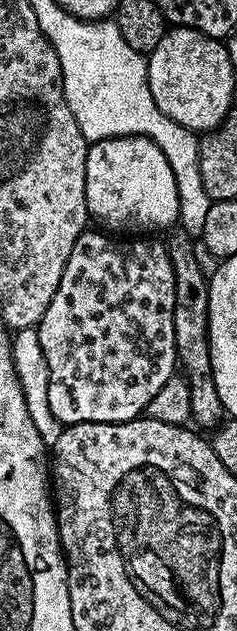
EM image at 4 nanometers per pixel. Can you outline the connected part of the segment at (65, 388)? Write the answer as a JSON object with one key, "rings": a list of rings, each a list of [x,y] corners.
{"rings":[[[88,229],[81,233],[81,237],[77,237],[77,245],[73,245],[73,253],[69,253],[65,273],[61,273],[61,285],[57,285],[57,293],[53,293],[53,301],[49,301],[49,309],[45,309],[45,317],[41,317],[37,328],[41,349],[45,353],[45,361],[49,369],[49,409],[53,409],[53,417],[57,417],[59,423],[64,425],[124,423],[130,419],[140,418],[146,412],[149,401],[157,397],[161,385],[165,385],[165,381],[169,381],[172,375],[176,374],[177,360],[173,337],[173,297],[175,296],[173,265],[167,256],[166,246],[162,242],[150,243],[147,239],[150,238],[112,237],[102,230]]]}

